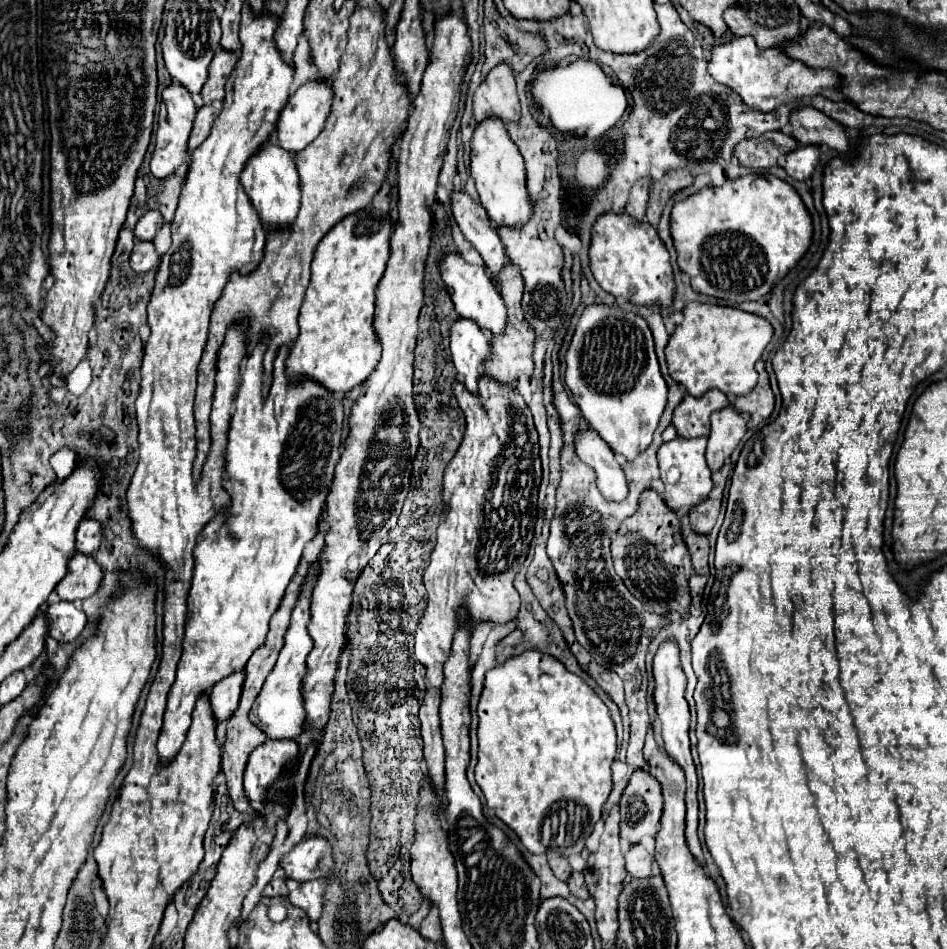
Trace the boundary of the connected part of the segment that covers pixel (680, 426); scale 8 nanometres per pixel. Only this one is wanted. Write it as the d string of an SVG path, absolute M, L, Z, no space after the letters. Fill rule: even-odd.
M709 390L705 396L685 396L675 408L673 426L681 438L709 436L709 416L719 408L727 408L729 400L721 390Z

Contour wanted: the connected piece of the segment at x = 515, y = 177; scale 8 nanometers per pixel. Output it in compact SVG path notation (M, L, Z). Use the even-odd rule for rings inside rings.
M487 118L485 124L481 122L477 126L471 140L469 174L475 180L481 206L487 210L489 218L497 226L523 228L529 222L529 214L535 212L535 204L527 190L525 162L521 152L517 152L517 146L511 142L505 124L499 118Z

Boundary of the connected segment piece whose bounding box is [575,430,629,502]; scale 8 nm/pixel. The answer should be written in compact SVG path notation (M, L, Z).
M595 430L579 432L575 438L575 450L579 458L595 470L597 488L605 500L621 502L625 496L629 496L629 484L625 480L623 468L617 464L615 454Z

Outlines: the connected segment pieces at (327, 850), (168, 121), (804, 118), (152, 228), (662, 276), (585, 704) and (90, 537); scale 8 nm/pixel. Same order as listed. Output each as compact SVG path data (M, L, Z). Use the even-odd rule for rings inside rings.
M311 836L301 840L279 864L285 868L287 878L297 882L327 878L335 864L333 846L321 836Z
M171 84L163 90L163 104L167 108L167 118L159 122L157 146L155 146L153 160L151 160L151 174L155 178L171 176L187 160L187 156L189 156L189 150L187 150L189 134L193 130L193 120L195 120L195 114L197 114L197 106L195 106L191 94L179 84Z
M807 106L791 114L793 138L801 144L827 144L829 148L847 154L851 148L851 138L845 132L845 126L837 124L837 120L825 116L823 112Z
M149 210L135 226L135 238L137 240L153 240L159 228L163 226L163 216L157 210Z
M603 214L593 224L589 258L595 280L615 298L647 308L669 308L673 304L675 276L669 262L669 252L651 224L639 222L629 214Z
M523 652L519 656L509 658L507 662L495 666L493 670L489 670L485 674L485 686L479 698L479 706L477 706L477 716L479 716L479 762L475 766L475 780L481 786L487 806L495 812L495 816L499 820L503 820L523 842L523 846L531 852L531 854L543 854L543 852L557 852L559 856L569 856L569 854L577 854L585 848L585 840L587 836L593 832L595 822L601 818L601 810L603 804L607 800L607 796L611 794L611 764L617 752L617 732L615 732L615 724L611 720L611 712L609 708L603 704L603 700L573 672L569 672L557 658L543 654L543 652Z
M81 520L81 526L77 528L77 550L83 554L97 552L101 544L101 522L99 520Z

